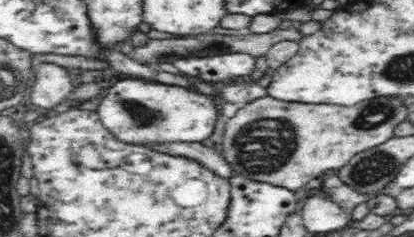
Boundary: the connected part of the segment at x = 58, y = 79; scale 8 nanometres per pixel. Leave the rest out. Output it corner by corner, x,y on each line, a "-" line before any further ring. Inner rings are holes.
37,61
35,63
35,83
31,87
33,106
51,109
59,105
73,89
68,69
55,63

